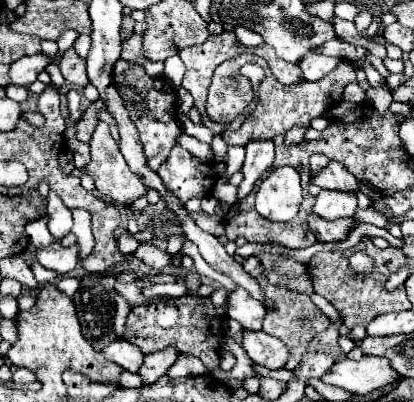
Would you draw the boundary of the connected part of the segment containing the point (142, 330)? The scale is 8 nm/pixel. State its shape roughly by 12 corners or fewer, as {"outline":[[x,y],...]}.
{"outline":[[196,295],[132,307],[122,339],[144,355],[190,353],[208,371],[220,365],[226,303]]}

